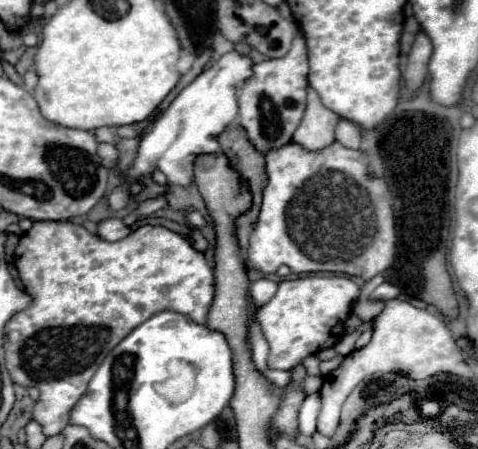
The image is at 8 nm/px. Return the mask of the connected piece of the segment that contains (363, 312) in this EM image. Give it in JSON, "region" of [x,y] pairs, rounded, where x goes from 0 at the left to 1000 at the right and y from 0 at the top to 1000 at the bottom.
{"region":[[[785,615],[780,624],[772,624],[772,628],[755,641],[751,673],[747,673],[743,686],[738,686],[738,699],[747,699],[755,713],[780,713],[780,708],[785,708],[785,704],[805,686],[801,673],[776,673],[776,668],[772,668],[776,646],[780,646],[789,633],[797,633],[801,624],[805,624],[801,615]]]}

